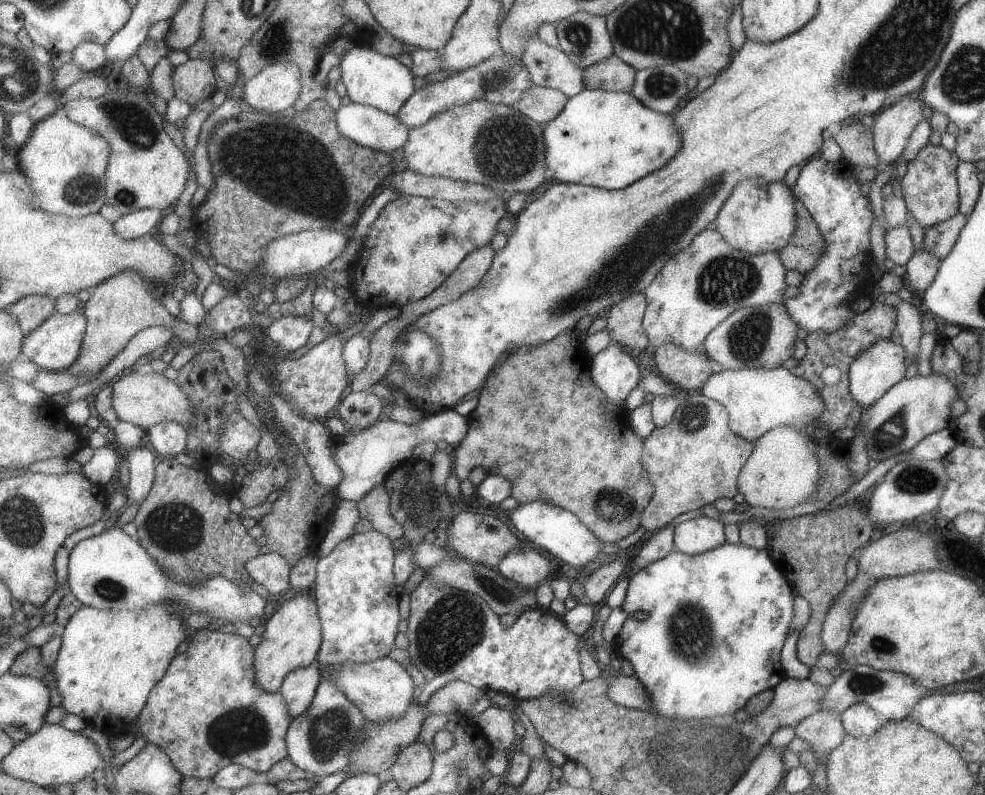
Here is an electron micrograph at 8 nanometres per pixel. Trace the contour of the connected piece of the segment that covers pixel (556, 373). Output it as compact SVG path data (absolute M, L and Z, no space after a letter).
M564 330L564 332L561 331L560 333L557 333L556 336L553 337L553 340L549 340L549 342L543 342L543 344L539 344L539 346L525 346L525 348L523 348L521 345L519 345L518 347L513 347L510 354L507 354L507 356L503 358L505 362L503 362L501 366L493 368L493 374L489 372L487 376L487 380L489 380L489 382L487 382L486 380L484 382L484 385L476 393L478 397L477 405L475 406L473 411L469 412L467 416L468 432L465 433L463 440L459 441L459 444L456 444L455 447L451 449L452 472L457 476L458 480L461 480L461 478L465 478L465 470L467 470L467 472L471 472L476 467L483 467L487 471L487 475L502 476L503 479L509 481L511 487L510 496L512 496L516 500L517 504L522 505L523 503L528 503L529 501L533 500L551 503L553 506L561 507L562 509L568 510L569 512L575 514L576 517L580 519L580 521L584 523L586 527L589 527L589 530L592 531L592 533L598 539L605 539L606 544L608 544L609 542L617 543L623 537L637 530L637 527L640 525L641 521L641 513L643 513L645 508L648 506L649 501L652 498L652 494L654 493L654 486L648 481L648 474L641 464L641 454L644 448L644 439L633 432L631 425L627 422L629 412L623 407L621 407L616 413L606 413L606 406L604 405L605 395L602 393L602 390L597 385L594 385L592 378L589 378L589 368L587 368L587 364L589 364L589 356L587 356L587 354L583 354L583 352L569 352L569 354L567 354L567 356L563 358L563 362L559 364L559 352L561 352L561 348L583 348L583 344L581 344L581 342L577 342L577 340L575 340L575 338L573 338L573 336L571 336L571 334L567 332L567 330Z

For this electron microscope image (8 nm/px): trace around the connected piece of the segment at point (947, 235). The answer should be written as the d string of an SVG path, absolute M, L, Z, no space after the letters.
M957 212L955 216L940 222L939 225L924 229L922 248L935 255L939 260L944 259L946 254L956 244L956 238L968 222L968 217Z

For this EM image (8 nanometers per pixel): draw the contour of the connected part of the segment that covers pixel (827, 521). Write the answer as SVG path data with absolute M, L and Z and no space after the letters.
M843 504L839 508L825 508L816 513L781 520L778 527L769 534L766 550L776 563L777 570L784 575L793 592L810 604L811 612L807 624L798 632L796 643L796 657L809 668L816 666L817 659L824 650L820 634L831 602L847 582L845 562L851 550L859 544L865 544L870 539L869 536L871 522L853 504Z

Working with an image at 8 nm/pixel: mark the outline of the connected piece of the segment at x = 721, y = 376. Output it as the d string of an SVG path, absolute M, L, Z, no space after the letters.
M780 366L775 369L721 369L710 375L699 392L705 398L720 402L728 410L728 427L752 444L779 425L793 427L802 435L810 436L815 429L814 423L823 413L823 401L816 388L791 370Z

